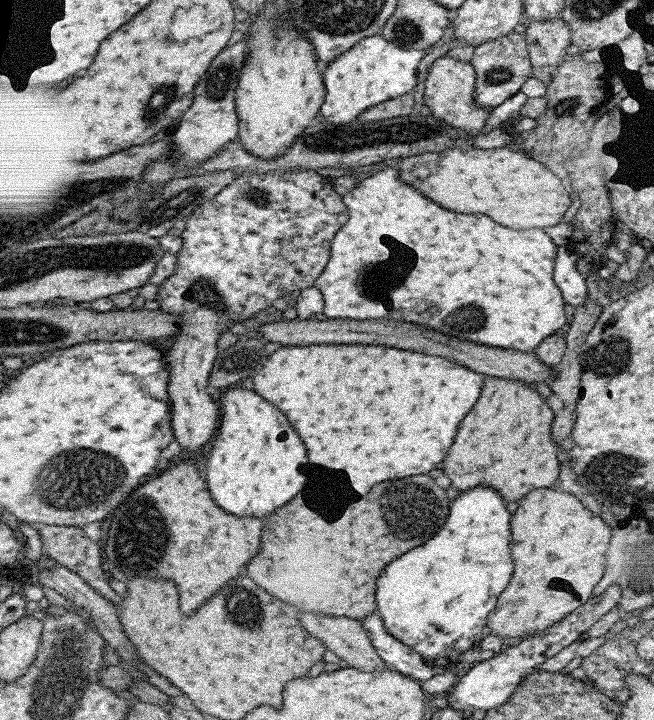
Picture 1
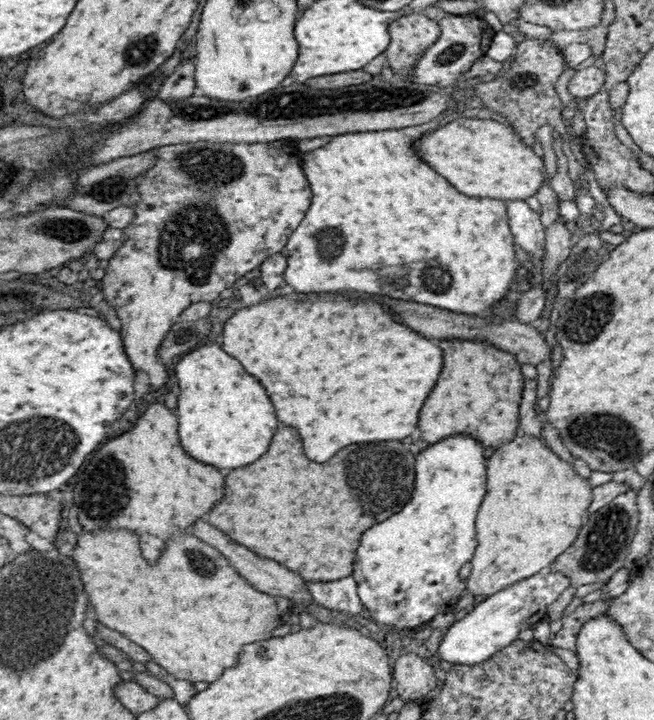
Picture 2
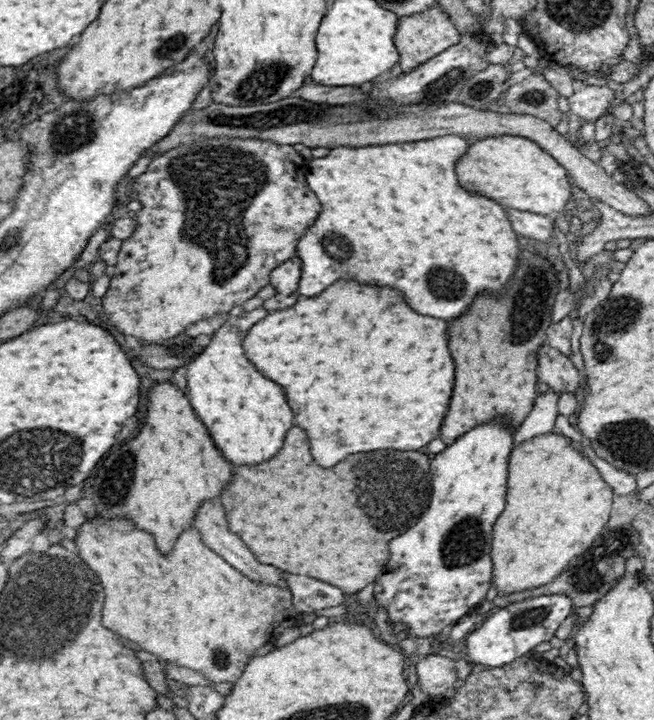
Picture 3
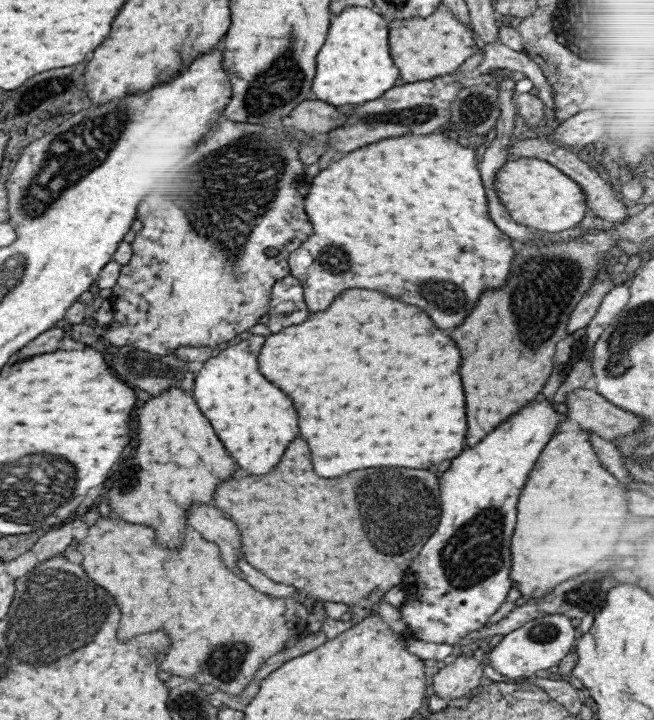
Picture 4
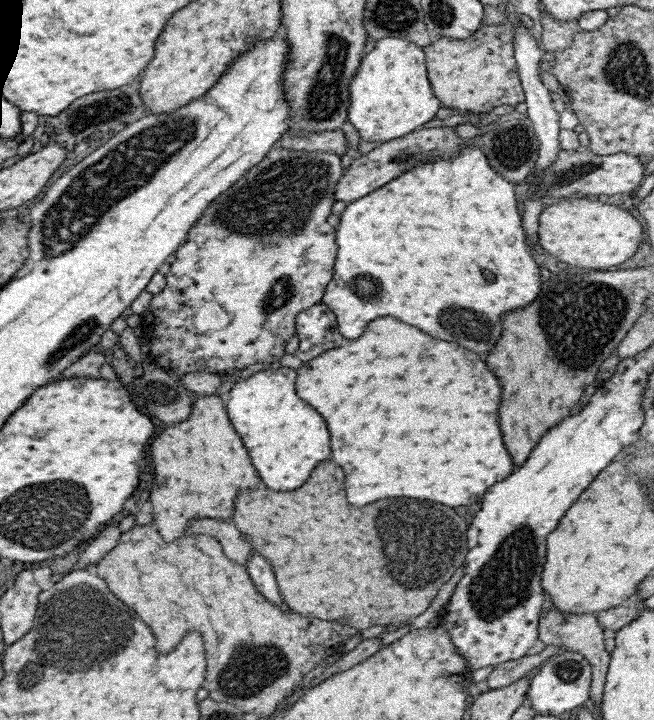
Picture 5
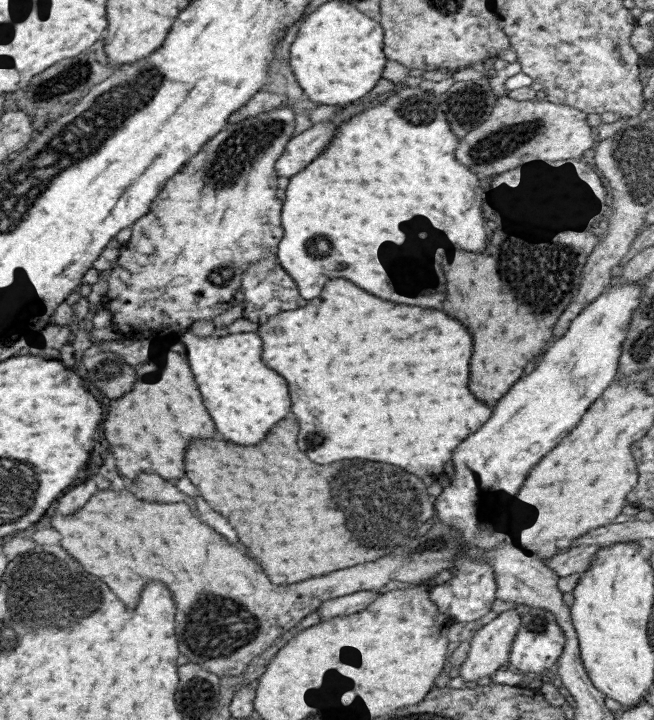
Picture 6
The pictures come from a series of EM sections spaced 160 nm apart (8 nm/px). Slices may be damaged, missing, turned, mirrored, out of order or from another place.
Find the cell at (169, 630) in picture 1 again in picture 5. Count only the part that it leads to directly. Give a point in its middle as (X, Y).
(255, 653)

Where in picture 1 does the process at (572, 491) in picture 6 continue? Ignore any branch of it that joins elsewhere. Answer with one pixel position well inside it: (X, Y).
(559, 550)

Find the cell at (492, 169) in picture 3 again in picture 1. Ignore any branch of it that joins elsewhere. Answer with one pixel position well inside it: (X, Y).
(520, 194)

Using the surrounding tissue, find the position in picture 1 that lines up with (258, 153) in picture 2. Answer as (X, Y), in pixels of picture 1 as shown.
(287, 185)

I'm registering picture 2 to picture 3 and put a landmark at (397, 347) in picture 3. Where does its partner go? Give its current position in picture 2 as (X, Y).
(379, 335)

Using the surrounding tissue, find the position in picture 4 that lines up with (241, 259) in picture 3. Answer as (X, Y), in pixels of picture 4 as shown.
(251, 280)

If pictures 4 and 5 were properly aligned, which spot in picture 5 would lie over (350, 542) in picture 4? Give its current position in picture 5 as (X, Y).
(381, 576)

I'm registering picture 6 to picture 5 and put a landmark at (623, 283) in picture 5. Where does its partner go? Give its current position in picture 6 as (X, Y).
(583, 242)

